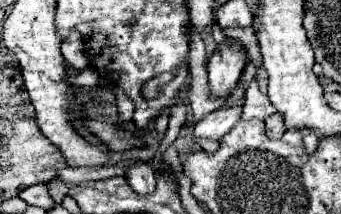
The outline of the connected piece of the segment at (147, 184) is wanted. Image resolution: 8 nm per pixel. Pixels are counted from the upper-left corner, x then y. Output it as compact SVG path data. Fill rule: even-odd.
M136 162L126 174L130 186L140 194L150 194L156 188L156 170L148 162Z

